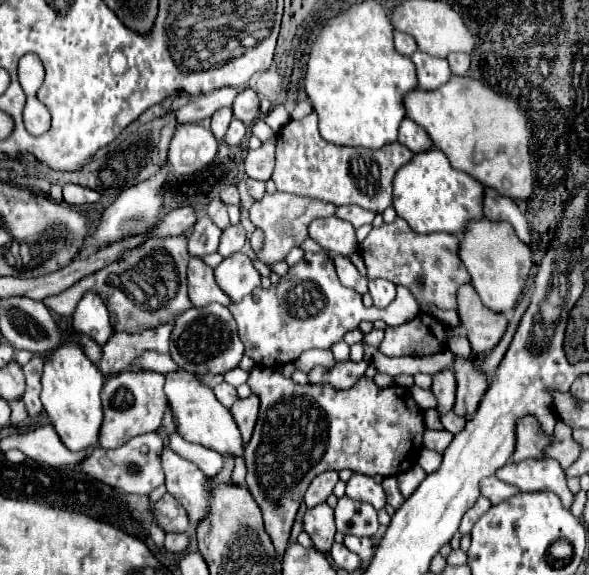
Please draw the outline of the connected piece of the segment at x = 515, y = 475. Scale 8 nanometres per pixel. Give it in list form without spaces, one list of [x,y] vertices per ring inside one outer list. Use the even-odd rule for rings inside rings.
[[[553,458],[507,462],[495,476],[507,484],[517,486],[521,492],[537,492],[537,490],[555,492],[565,508],[569,508],[573,502],[573,494],[567,488],[565,472]]]

